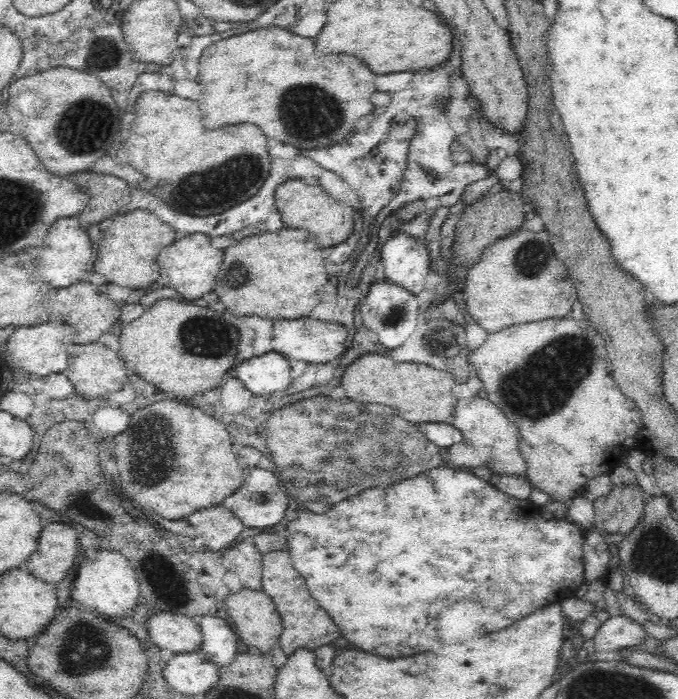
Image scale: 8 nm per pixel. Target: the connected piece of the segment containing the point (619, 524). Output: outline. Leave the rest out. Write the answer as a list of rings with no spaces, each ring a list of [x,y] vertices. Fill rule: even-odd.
[[[613,485],[610,494],[593,503],[594,529],[608,533],[630,532],[632,526],[636,526],[638,518],[642,516],[645,498],[646,494],[640,485],[624,485],[623,487]]]

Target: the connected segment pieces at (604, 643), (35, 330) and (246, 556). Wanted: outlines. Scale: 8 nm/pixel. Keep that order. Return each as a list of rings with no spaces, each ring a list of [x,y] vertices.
[[[622,614],[607,619],[593,636],[595,650],[612,652],[620,648],[636,647],[645,644],[648,633],[644,627]]]
[[[48,322],[32,328],[18,328],[8,340],[12,360],[34,377],[58,374],[66,370],[66,344],[62,342],[64,326]]]
[[[248,537],[228,550],[221,561],[228,572],[238,576],[244,589],[262,591],[262,558],[254,547],[253,537]]]

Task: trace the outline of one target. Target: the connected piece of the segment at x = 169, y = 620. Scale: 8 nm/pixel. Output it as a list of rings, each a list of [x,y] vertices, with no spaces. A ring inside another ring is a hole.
[[[170,612],[152,614],[148,618],[147,630],[157,647],[167,648],[175,655],[197,651],[203,641],[198,620]]]

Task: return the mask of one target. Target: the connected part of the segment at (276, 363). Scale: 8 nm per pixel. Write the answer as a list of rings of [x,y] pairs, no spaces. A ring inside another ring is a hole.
[[[276,352],[254,356],[235,366],[236,378],[256,396],[278,396],[292,384],[288,360]]]

